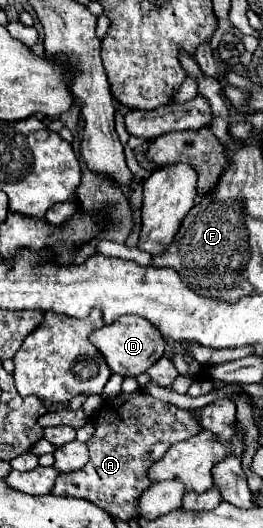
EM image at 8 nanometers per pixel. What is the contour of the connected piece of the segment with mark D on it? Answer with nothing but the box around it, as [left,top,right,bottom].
[90,316,166,376]

